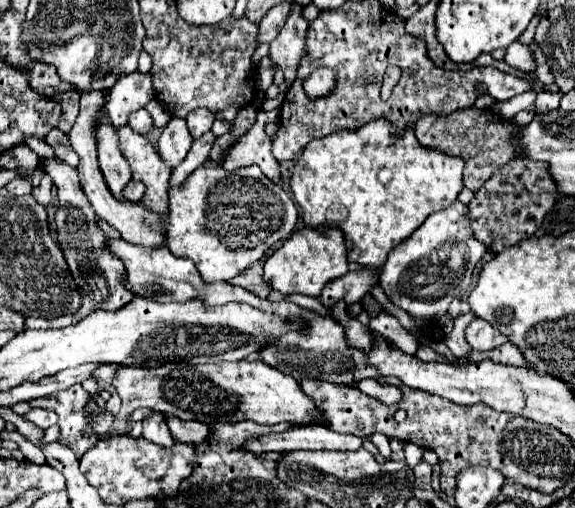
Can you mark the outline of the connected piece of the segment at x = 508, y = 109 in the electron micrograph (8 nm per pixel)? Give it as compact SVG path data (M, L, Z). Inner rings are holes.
M532 89L532 91L526 91L522 95L516 95L516 97L508 99L508 101L496 103L494 111L500 113L504 119L512 119L516 113L520 113L524 109L530 109L534 105L534 101L536 101L536 91Z

